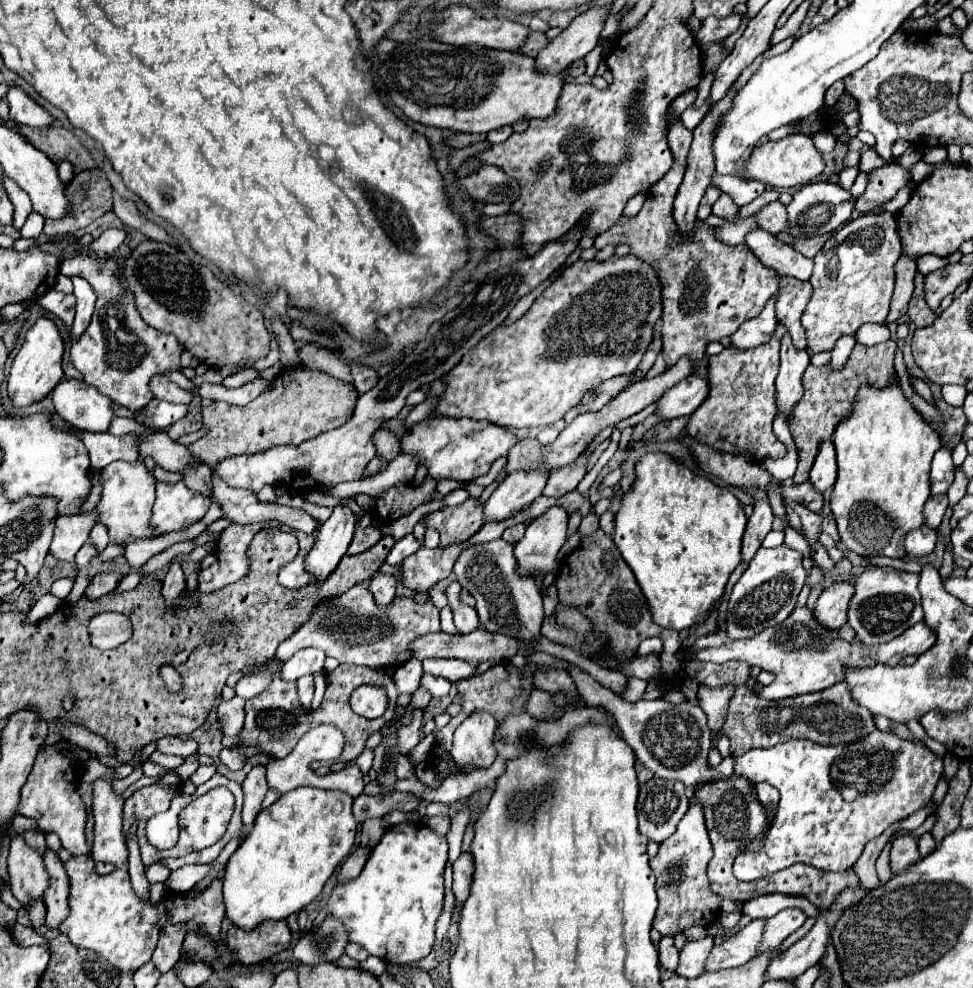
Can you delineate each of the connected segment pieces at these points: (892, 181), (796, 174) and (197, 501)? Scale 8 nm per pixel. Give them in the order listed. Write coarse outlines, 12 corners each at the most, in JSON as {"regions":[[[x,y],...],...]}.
{"regions":[[[898,162],[876,168],[856,200],[860,214],[880,214],[882,204],[912,182]],[[806,134],[754,148],[746,180],[808,184],[826,162]],[[158,482],[156,534],[202,520],[210,498],[184,482]]]}

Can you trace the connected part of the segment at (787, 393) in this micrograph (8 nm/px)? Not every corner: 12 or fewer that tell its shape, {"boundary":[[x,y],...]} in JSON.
{"boundary":[[780,340],[776,378],[778,410],[788,418],[802,396],[802,374],[810,364],[806,350]]}

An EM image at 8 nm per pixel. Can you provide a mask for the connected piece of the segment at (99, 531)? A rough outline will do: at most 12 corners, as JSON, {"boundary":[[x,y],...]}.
{"boundary":[[102,524],[90,530],[88,540],[102,552],[108,544],[108,534]]}

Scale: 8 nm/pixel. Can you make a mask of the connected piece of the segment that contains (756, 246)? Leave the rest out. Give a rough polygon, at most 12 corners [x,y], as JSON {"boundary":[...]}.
{"boundary":[[762,228],[746,246],[786,276],[810,280],[814,260],[776,240]]}

